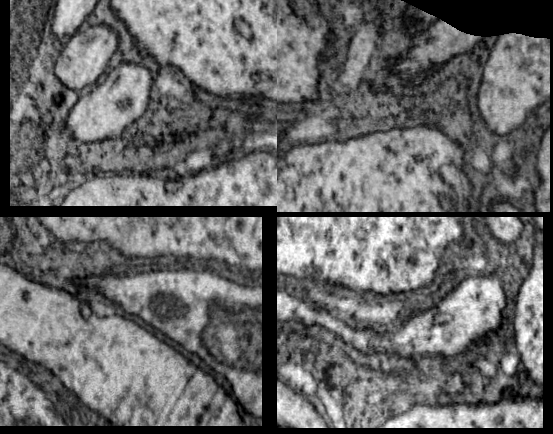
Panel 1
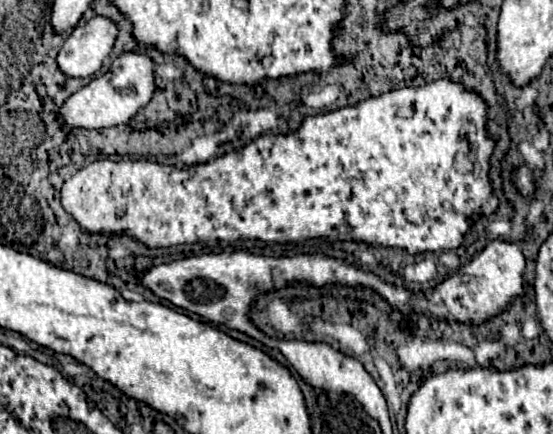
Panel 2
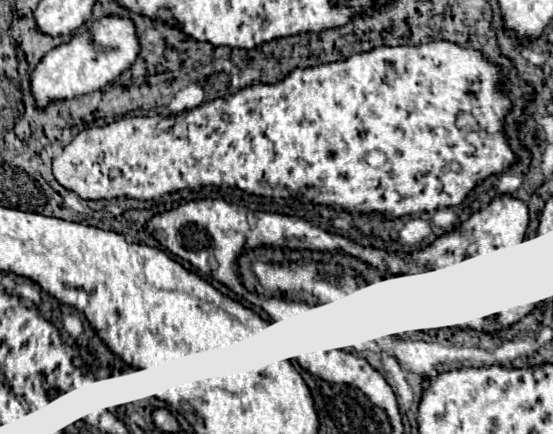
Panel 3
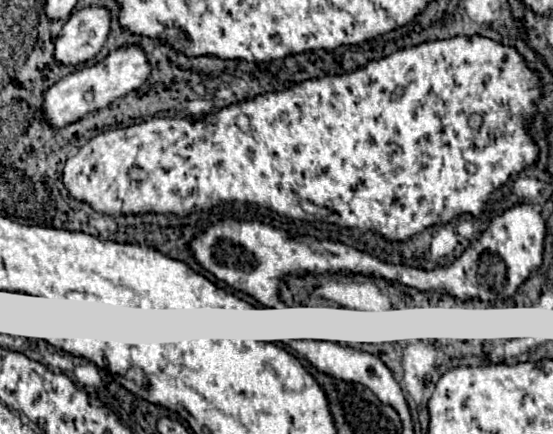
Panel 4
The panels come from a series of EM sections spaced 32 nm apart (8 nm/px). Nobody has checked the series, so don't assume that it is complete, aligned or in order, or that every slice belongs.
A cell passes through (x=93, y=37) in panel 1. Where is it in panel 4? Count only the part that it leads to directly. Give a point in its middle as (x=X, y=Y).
(x=84, y=33)

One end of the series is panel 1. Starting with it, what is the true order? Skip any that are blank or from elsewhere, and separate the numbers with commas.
1, 2, 3, 4

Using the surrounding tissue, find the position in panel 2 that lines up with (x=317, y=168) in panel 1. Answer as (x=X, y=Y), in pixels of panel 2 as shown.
(x=335, y=139)

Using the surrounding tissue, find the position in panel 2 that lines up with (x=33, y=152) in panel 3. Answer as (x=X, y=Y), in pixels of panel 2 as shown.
(x=44, y=172)

